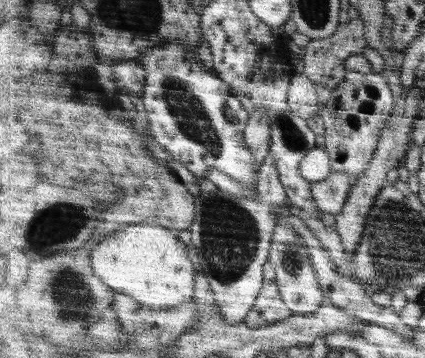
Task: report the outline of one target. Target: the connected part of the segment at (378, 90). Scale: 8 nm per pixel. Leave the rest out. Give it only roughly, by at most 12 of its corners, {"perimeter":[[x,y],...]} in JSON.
{"perimeter":[[348,71],[321,112],[334,172],[354,184],[394,115],[383,71]]}

